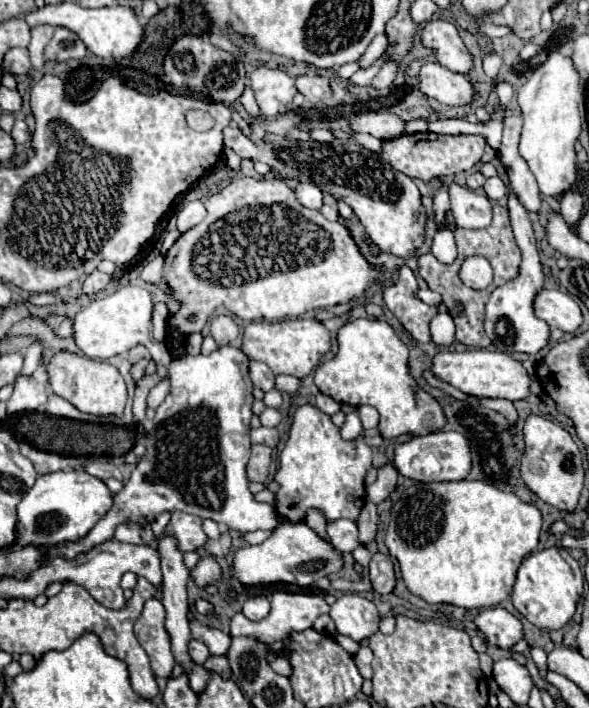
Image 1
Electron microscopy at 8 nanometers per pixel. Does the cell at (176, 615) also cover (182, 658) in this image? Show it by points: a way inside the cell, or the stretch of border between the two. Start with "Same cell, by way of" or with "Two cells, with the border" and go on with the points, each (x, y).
Same cell, by way of (180, 637)

